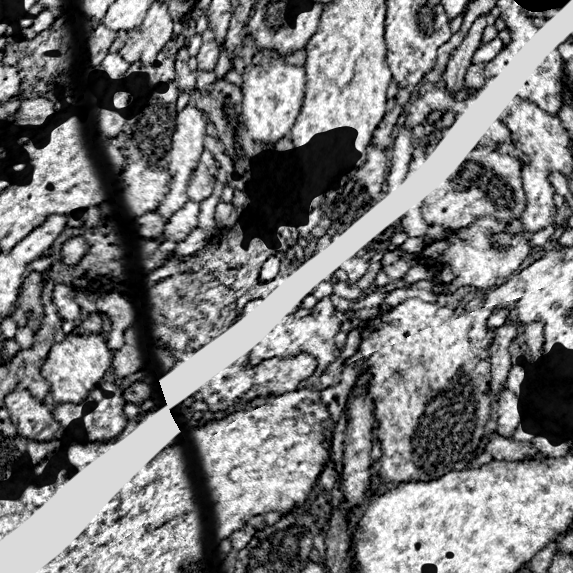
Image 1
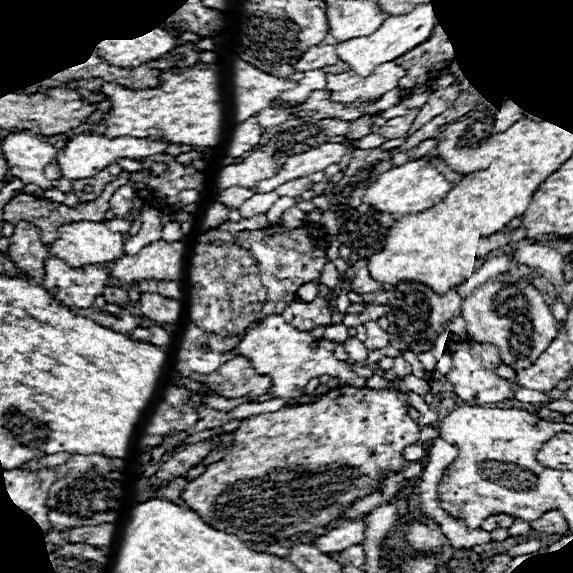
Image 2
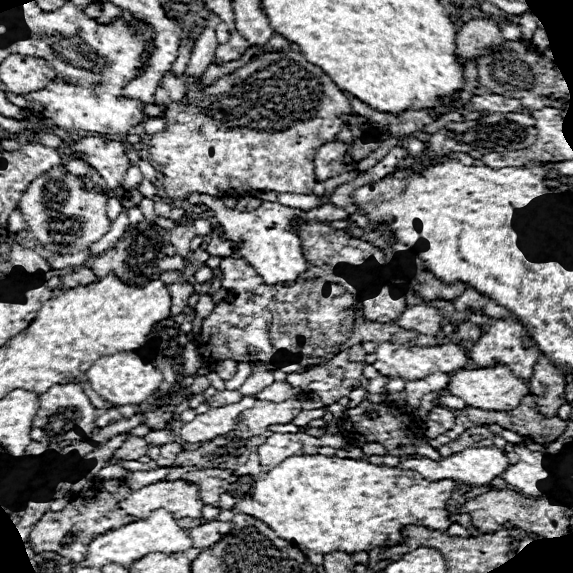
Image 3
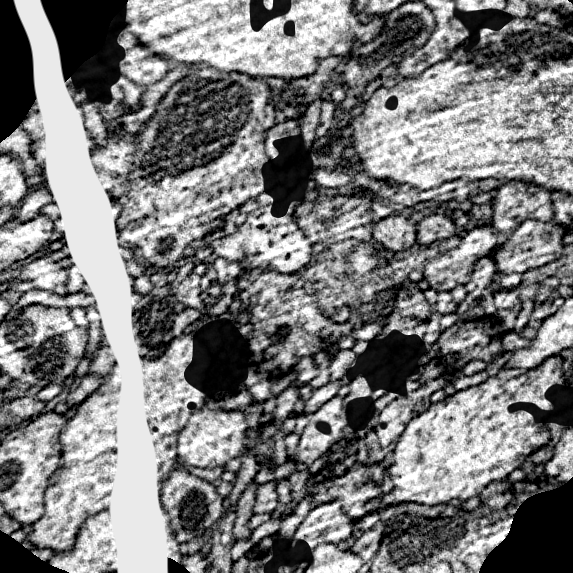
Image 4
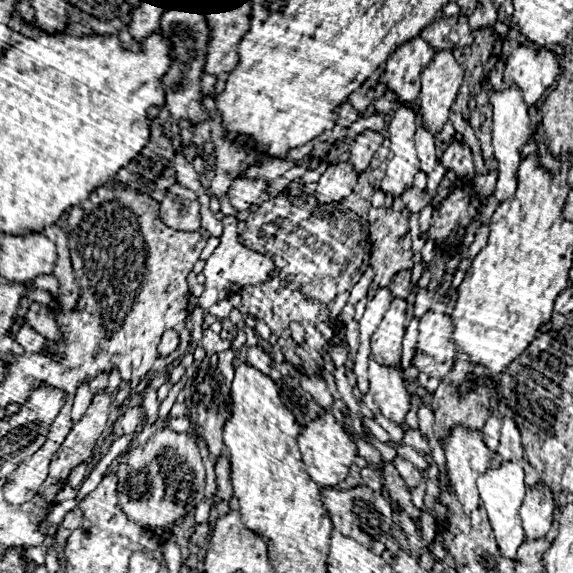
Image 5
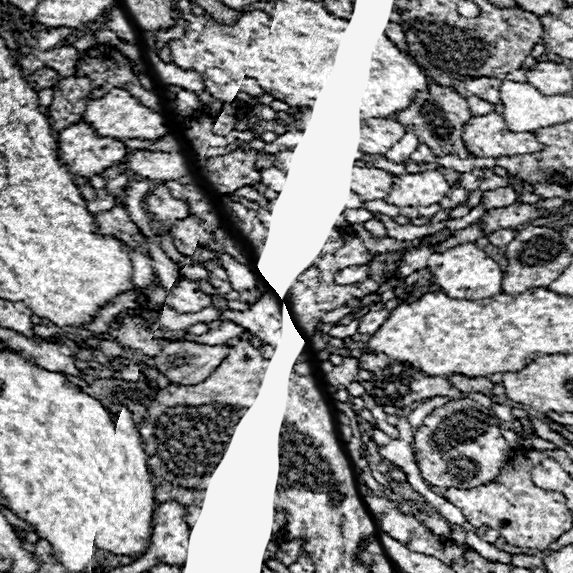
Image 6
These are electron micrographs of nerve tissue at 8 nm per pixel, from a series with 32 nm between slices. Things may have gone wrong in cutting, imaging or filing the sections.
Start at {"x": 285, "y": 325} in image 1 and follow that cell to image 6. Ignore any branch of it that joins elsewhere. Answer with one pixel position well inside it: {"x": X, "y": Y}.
{"x": 272, "y": 317}

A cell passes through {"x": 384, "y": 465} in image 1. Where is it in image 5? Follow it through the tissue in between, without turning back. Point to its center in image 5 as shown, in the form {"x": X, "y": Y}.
{"x": 131, "y": 274}

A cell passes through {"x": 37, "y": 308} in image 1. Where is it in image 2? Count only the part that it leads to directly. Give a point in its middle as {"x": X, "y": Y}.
{"x": 88, "y": 191}

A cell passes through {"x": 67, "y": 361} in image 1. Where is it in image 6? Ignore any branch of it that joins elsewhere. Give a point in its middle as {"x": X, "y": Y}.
{"x": 119, "y": 118}

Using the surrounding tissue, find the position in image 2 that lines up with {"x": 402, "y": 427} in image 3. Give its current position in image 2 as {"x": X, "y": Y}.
{"x": 159, "y": 187}

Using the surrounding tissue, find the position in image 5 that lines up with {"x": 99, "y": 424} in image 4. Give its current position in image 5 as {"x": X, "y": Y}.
{"x": 261, "y": 491}

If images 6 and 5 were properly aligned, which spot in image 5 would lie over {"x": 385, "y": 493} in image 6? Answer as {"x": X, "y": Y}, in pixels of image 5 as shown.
{"x": 110, "y": 416}

